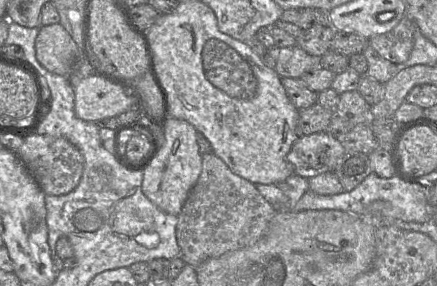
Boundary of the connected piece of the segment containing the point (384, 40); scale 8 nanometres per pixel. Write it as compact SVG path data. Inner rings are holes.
M404 17L391 31L373 36L369 45L383 58L395 63L405 63L413 49L415 23Z

